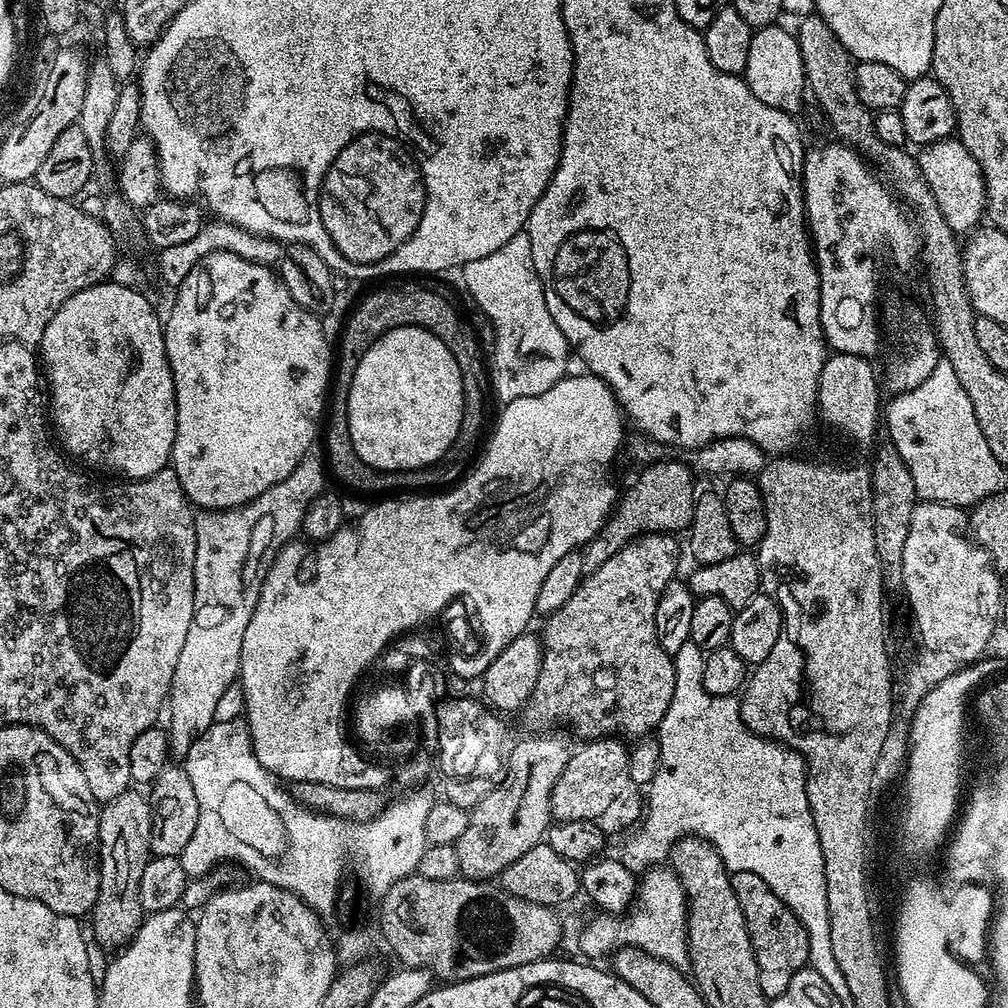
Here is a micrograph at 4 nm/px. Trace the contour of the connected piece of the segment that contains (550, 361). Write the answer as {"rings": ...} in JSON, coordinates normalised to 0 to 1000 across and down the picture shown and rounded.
{"rings":[[[523,229],[510,232],[510,236],[506,236],[502,244],[494,244],[490,252],[482,252],[482,256],[470,256],[470,260],[462,260],[455,267],[454,273],[461,288],[468,293],[469,300],[484,313],[484,317],[492,328],[492,338],[488,341],[488,385],[496,399],[538,391],[560,376],[564,368],[565,342],[558,327],[545,324],[550,322],[550,314],[546,312],[546,304],[542,304],[540,282],[530,264],[530,252],[526,248]]]}

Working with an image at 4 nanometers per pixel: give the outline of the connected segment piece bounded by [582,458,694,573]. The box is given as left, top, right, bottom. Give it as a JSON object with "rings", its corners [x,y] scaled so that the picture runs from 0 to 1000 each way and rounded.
{"rings":[[[671,454],[653,456],[642,461],[639,468],[623,484],[623,489],[614,493],[608,503],[607,511],[599,518],[594,530],[580,540],[577,545],[580,568],[593,565],[597,558],[601,558],[613,546],[623,541],[623,537],[630,536],[644,528],[658,528],[671,530],[682,525],[687,519],[687,502],[688,487],[687,488],[687,472],[688,468],[682,459],[674,460]]]}

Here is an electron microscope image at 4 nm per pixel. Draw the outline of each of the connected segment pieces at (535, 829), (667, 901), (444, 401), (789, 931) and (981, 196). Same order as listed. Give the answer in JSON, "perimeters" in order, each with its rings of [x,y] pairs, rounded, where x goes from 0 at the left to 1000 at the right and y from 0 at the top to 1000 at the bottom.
{"perimeters":[[[[524,728],[521,734],[514,733],[507,739],[507,746],[503,759],[503,765],[499,767],[500,775],[493,777],[464,806],[464,818],[462,823],[458,823],[458,831],[454,831],[450,838],[454,847],[454,859],[456,869],[466,873],[487,874],[495,870],[506,855],[518,851],[522,843],[526,843],[531,837],[537,836],[541,832],[549,813],[548,801],[546,800],[546,788],[550,784],[550,776],[558,768],[565,749],[565,741],[556,728]]],[[[648,859],[638,866],[626,903],[618,907],[591,907],[588,913],[580,915],[575,925],[576,949],[591,954],[594,948],[606,949],[612,940],[632,940],[641,942],[641,946],[647,946],[649,950],[665,954],[673,961],[684,959],[683,892],[677,883],[677,875],[666,860],[655,860]]],[[[416,320],[401,321],[397,325],[392,325],[376,333],[371,339],[371,343],[367,343],[367,347],[363,347],[363,351],[359,351],[359,359],[355,359],[355,367],[351,367],[351,375],[347,379],[345,422],[347,423],[347,438],[351,442],[355,454],[359,454],[359,458],[363,458],[369,464],[373,464],[374,467],[385,468],[406,468],[412,464],[428,464],[430,461],[437,460],[439,453],[448,445],[449,440],[455,437],[460,423],[462,408],[460,377],[462,378],[462,369],[457,364],[457,358],[454,354],[444,346],[442,339],[438,339],[438,335],[435,335],[427,326],[417,324]]],[[[728,865],[724,872],[748,938],[756,986],[763,990],[775,988],[780,978],[784,978],[784,970],[788,970],[788,966],[792,966],[802,956],[800,923],[784,899],[780,899],[780,895],[776,895],[776,891],[772,891],[772,887],[768,887],[768,883],[764,883],[764,879],[752,871],[752,867]]],[[[941,137],[916,144],[912,148],[911,158],[914,171],[923,185],[923,188],[926,189],[935,215],[947,231],[963,231],[973,221],[971,218],[977,217],[980,200],[976,174],[966,157],[966,153],[962,153],[962,149],[958,149],[958,145],[951,137]]]]}

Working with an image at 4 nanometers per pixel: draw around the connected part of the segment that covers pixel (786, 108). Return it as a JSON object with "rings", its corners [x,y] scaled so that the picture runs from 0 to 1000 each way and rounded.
{"rings":[[[773,23],[762,24],[747,31],[744,58],[740,58],[740,69],[736,75],[752,101],[760,101],[760,105],[768,105],[768,109],[790,113],[798,103],[798,95],[800,99],[798,63],[789,35],[774,27]]]}

